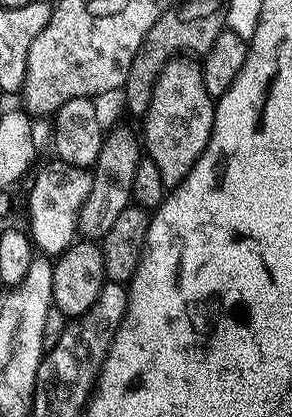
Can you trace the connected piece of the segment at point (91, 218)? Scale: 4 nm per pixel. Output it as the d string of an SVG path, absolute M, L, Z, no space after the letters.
M115 126L103 134L99 155L93 165L93 188L89 188L89 196L85 196L85 204L79 209L77 230L84 239L101 240L113 228L117 216L132 205L131 189L133 188L133 172L137 172L137 164L141 157L141 142L127 126Z

